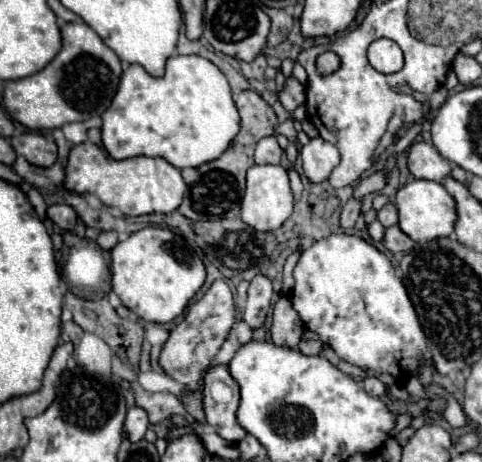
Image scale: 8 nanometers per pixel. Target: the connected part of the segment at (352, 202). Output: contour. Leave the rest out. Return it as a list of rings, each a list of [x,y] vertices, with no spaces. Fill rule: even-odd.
[[[349,199],[341,209],[341,227],[353,229],[359,215],[361,215],[361,201],[359,199]]]

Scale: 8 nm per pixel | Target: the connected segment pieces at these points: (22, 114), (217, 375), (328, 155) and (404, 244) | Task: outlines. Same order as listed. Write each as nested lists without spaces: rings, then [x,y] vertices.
[[[65,23],[61,27],[63,49],[39,73],[9,81],[3,93],[7,113],[29,129],[57,129],[65,123],[87,121],[101,115],[117,93],[121,77],[119,57],[101,41],[101,37],[85,23]]]
[[[221,365],[209,369],[203,381],[203,409],[207,415],[207,423],[229,445],[237,445],[247,435],[247,431],[237,423],[235,417],[239,407],[239,385]]]
[[[321,137],[311,139],[301,147],[303,157],[303,173],[311,183],[325,181],[331,171],[339,165],[339,151],[333,143],[323,141]]]
[[[389,227],[385,229],[385,247],[391,253],[409,253],[415,247],[415,241],[407,237],[399,227]]]

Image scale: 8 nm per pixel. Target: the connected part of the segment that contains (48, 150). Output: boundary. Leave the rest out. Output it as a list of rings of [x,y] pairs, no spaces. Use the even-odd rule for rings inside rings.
[[[21,133],[11,139],[11,145],[17,155],[25,157],[31,165],[51,167],[57,159],[57,147],[53,141],[45,139],[41,133]]]

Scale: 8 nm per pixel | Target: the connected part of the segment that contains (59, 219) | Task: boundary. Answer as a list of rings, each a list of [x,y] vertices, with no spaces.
[[[51,205],[47,209],[47,215],[53,223],[57,223],[61,229],[73,229],[77,223],[77,213],[69,205]]]

